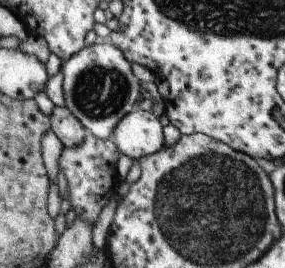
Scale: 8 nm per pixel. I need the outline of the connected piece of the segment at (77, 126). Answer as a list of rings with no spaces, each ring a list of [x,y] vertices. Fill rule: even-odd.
[[[53,106],[49,122],[51,131],[63,144],[63,148],[73,149],[73,147],[79,147],[79,143],[82,143],[87,133],[81,127],[81,123],[67,111],[67,107]]]

